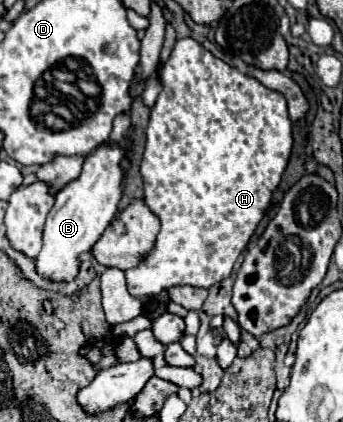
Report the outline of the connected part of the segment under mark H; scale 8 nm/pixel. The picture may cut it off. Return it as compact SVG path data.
M188 37L178 39L174 43L174 49L172 49L168 61L162 67L162 91L160 91L154 107L152 107L146 151L144 151L142 163L140 163L140 173L142 173L142 179L144 179L144 201L160 217L160 233L158 233L156 243L150 249L150 253L146 253L136 267L126 271L128 291L134 297L146 297L146 295L158 295L160 291L176 287L176 285L192 285L192 287L210 289L212 285L224 281L232 273L232 267L234 267L238 255L248 245L252 233L256 231L258 223L264 217L264 211L268 209L268 205L272 201L272 191L278 187L278 183L282 179L282 173L284 173L284 169L288 165L288 159L290 159L290 153L292 153L292 143L294 143L294 139L292 139L292 123L288 119L286 99L284 99L282 93L264 87L254 77L248 77L248 75L240 73L238 69L226 65L224 61L216 59L210 51L206 51L194 39L188 39Z

